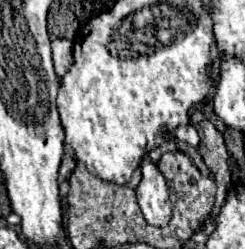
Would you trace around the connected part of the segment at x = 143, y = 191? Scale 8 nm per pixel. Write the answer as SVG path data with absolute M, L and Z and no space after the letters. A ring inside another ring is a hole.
M148 155L142 161L140 169L142 169L142 181L136 187L140 209L150 225L164 227L172 215L166 179L158 173L156 163L152 159L148 159Z

